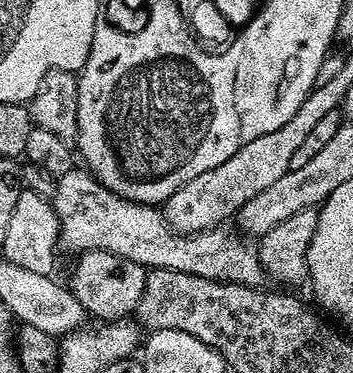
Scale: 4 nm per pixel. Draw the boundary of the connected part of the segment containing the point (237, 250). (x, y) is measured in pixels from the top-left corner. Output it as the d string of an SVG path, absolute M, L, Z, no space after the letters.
M74 165L55 181L51 202L59 217L60 246L74 253L106 251L127 257L140 267L175 269L208 279L242 283L260 288L267 276L257 256L257 248L244 234L222 225L209 231L177 232L165 219L160 206L121 199L108 191L84 166Z

